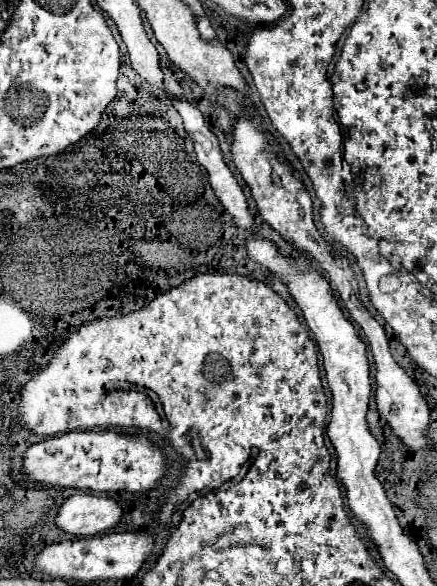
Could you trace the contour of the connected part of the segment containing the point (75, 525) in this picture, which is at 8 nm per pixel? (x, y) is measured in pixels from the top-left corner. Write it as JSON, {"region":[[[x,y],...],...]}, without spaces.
{"region":[[[72,494],[56,514],[56,526],[74,536],[96,536],[118,524],[122,508],[110,496]]]}

